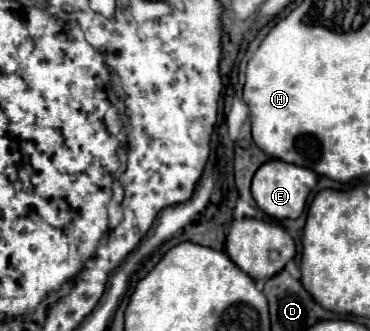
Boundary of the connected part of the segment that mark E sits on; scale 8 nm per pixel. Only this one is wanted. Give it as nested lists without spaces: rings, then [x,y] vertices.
[[[271,159],[259,167],[251,182],[251,193],[257,201],[259,209],[265,211],[273,219],[297,219],[305,211],[307,197],[317,183],[317,173],[299,165],[283,163],[279,159]]]

